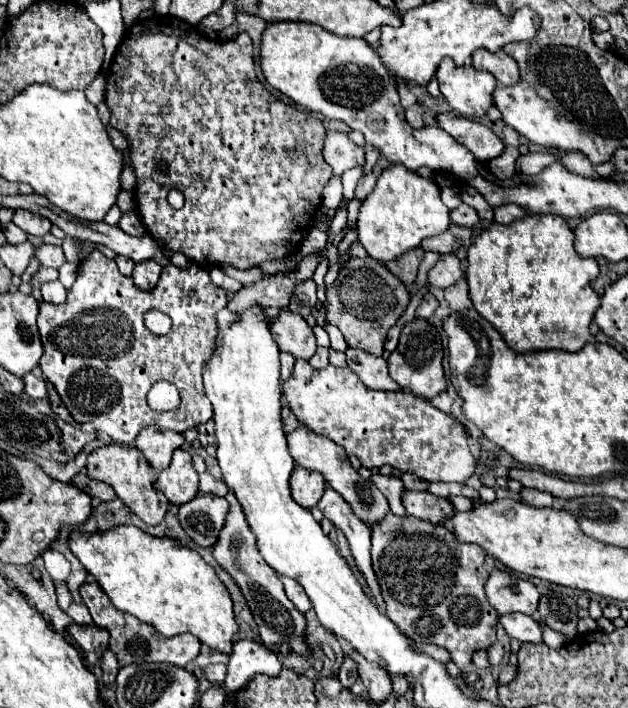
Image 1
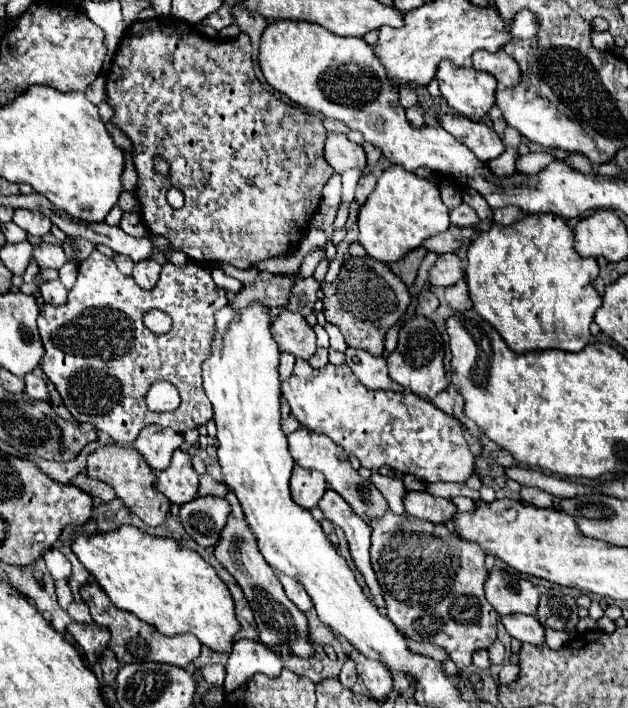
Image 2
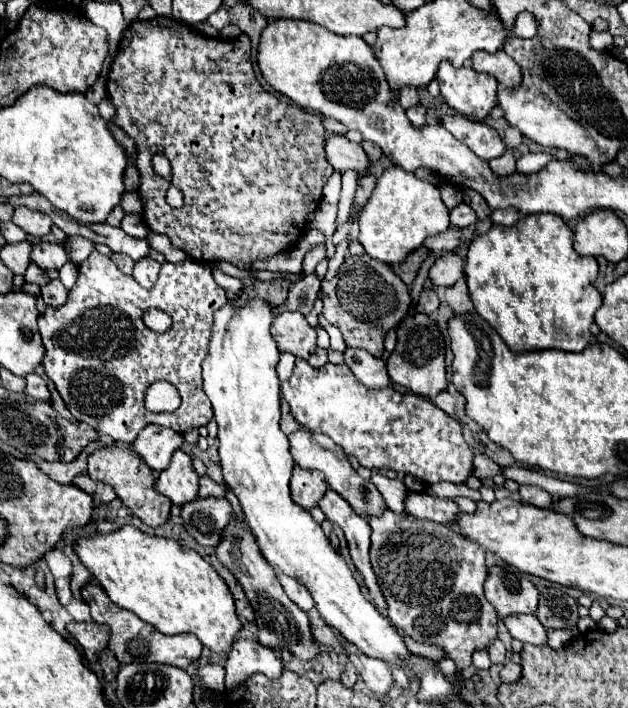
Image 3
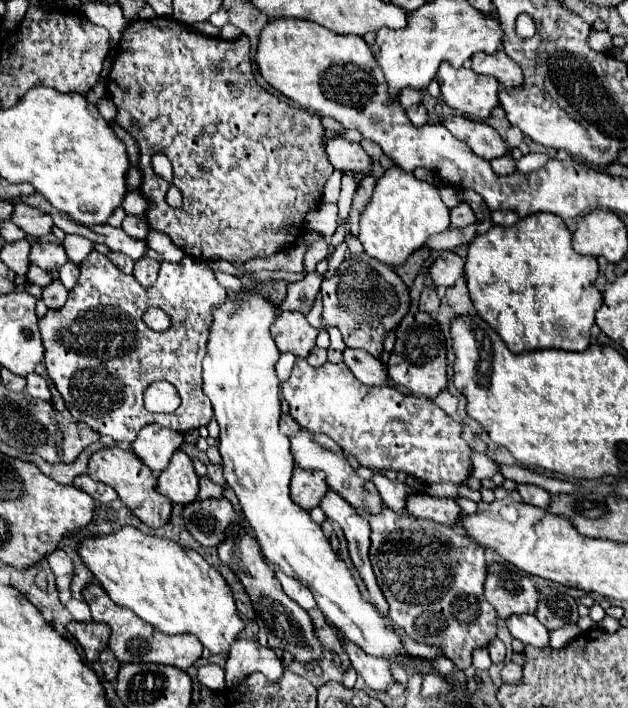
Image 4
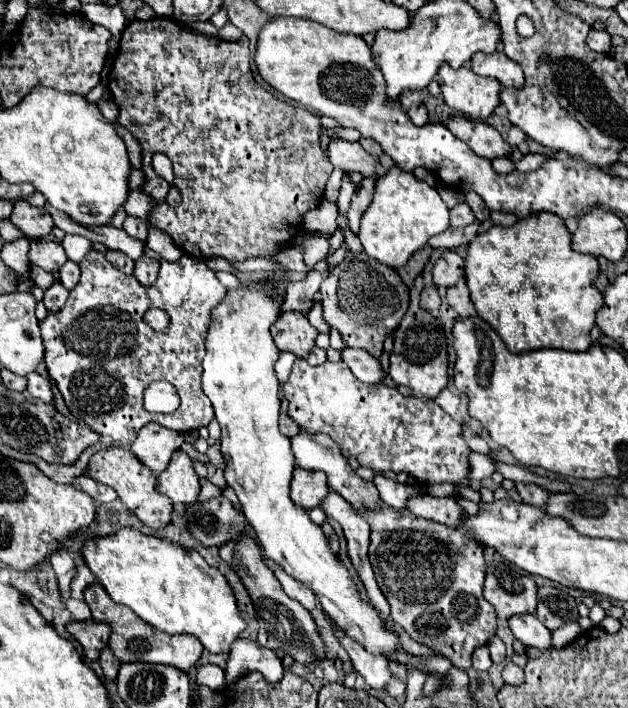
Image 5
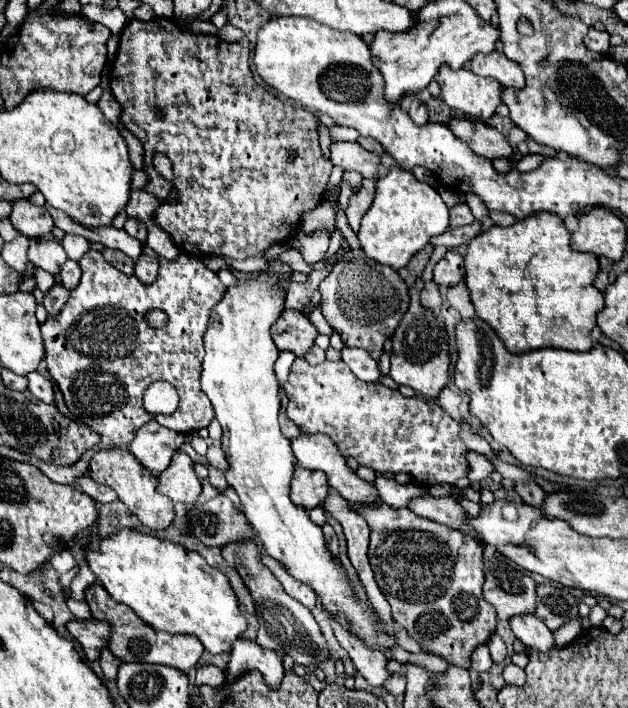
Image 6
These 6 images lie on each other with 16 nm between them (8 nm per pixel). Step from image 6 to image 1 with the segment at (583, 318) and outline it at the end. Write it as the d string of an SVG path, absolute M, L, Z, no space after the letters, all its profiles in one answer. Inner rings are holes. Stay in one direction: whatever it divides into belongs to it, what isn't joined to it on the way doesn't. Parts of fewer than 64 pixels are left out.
M526 214L510 226L492 224L480 236L474 238L468 248L466 282L470 286L470 298L476 312L486 318L506 340L514 352L532 350L568 350L578 352L590 336L590 322L600 298L590 288L590 282L598 276L598 264L594 258L578 258L574 250L574 232L562 216L552 214Z

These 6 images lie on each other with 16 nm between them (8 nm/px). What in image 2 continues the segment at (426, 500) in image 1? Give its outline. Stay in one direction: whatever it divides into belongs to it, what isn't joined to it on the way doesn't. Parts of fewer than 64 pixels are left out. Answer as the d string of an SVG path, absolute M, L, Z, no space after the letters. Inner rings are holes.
M406 492L404 506L410 516L446 524L452 520L452 516L458 512L454 502L448 498L436 498L428 492Z

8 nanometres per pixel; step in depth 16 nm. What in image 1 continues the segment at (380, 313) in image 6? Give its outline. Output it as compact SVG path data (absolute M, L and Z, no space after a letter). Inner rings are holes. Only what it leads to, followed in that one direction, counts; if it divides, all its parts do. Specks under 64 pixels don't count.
M350 258L332 286L326 286L326 320L340 328L344 340L350 348L360 348L370 352L372 356L382 356L386 332L398 322L398 318L406 312L410 302L410 294L406 286L392 276L392 272L378 260L366 258Z

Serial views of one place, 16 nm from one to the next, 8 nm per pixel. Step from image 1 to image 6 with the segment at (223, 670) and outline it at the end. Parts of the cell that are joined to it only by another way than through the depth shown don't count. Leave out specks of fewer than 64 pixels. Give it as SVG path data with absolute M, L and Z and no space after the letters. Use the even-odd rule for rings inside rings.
M213 665L203 666L197 669L193 685L209 685L213 688L219 688L225 684L225 677L222 670Z

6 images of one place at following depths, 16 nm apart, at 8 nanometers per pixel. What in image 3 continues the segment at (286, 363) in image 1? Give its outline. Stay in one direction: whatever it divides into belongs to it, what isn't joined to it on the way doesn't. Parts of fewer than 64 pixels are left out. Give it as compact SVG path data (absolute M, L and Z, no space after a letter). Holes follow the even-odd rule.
M280 354L280 362L278 362L278 378L280 378L280 382L288 380L290 372L294 368L294 360L296 358L292 354Z

